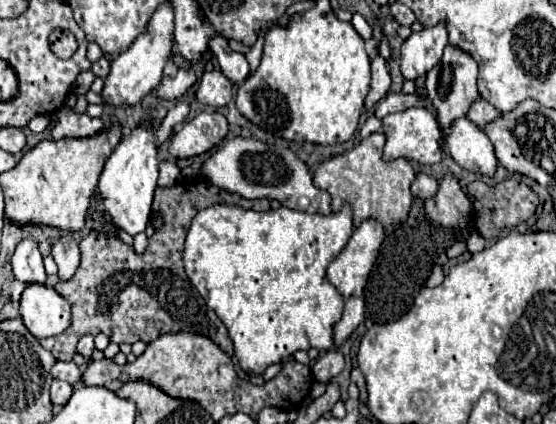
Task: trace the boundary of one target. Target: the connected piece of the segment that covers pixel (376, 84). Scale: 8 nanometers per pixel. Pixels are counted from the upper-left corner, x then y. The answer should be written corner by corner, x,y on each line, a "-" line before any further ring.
377,56
373,62
371,62
371,90
365,98
365,110
369,112
381,98
387,96
387,90
389,90
389,84
391,84
391,76
389,76
389,70
387,70
387,62

